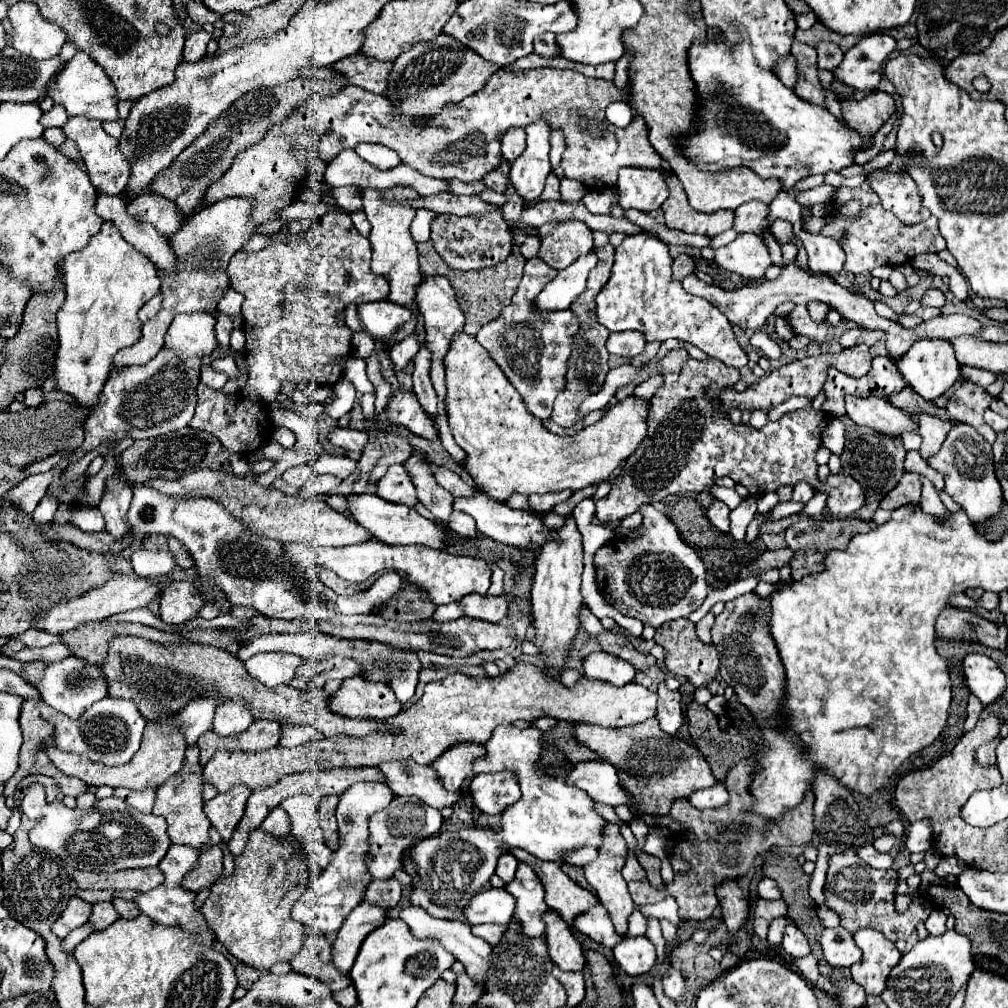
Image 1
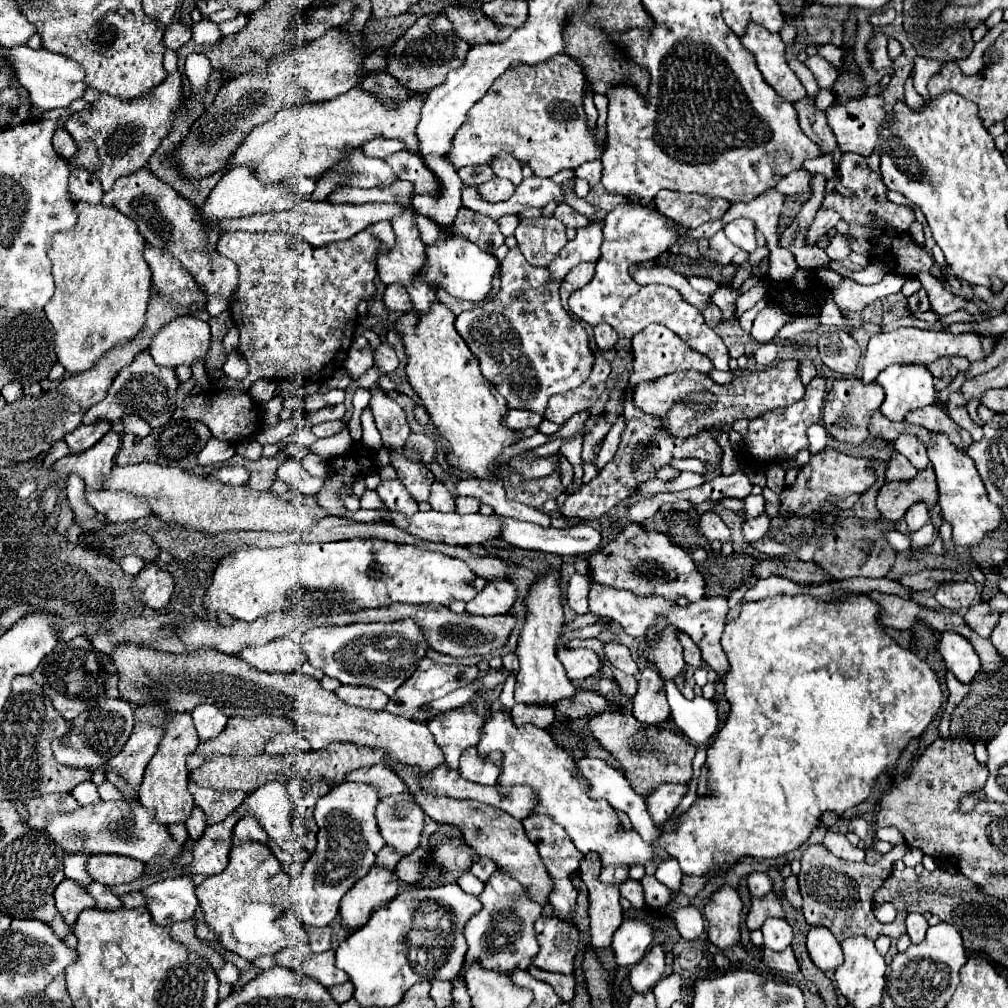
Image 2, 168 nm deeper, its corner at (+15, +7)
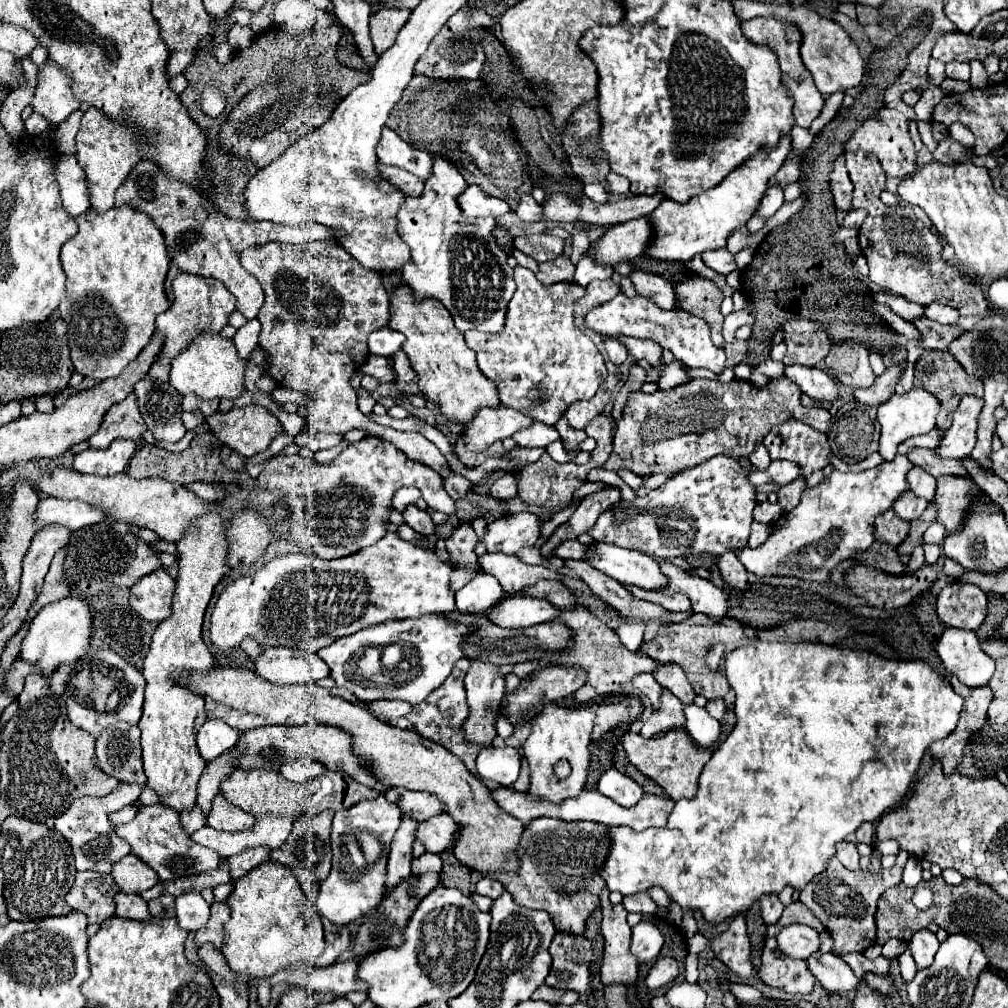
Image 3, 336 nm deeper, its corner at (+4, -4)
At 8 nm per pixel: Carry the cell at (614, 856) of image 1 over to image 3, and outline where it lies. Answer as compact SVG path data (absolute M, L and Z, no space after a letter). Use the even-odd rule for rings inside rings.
M609 889L601 891L603 923L601 933L605 937L605 953L601 963L603 983L633 983L637 979L637 959L629 953L631 927L627 923L627 909L609 903Z

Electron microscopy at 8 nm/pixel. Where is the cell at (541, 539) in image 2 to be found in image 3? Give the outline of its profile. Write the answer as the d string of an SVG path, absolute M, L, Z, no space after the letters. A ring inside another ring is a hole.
M593 543L591 547L587 547L585 561L605 575L617 579L619 583L637 585L647 591L665 587L667 581L665 575L661 575L659 571L659 563L653 557L607 543Z

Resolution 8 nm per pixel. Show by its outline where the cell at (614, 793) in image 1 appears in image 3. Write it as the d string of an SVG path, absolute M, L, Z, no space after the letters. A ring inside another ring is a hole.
M613 767L601 775L597 791L623 807L633 807L643 797L643 789L633 779L629 779L627 775Z

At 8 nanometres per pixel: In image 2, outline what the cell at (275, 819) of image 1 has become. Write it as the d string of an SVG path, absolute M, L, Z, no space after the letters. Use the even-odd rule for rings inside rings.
M252 816L238 820L236 826L234 826L234 832L232 832L232 844L246 842L246 840L254 840L254 842L260 842L260 844L268 842L268 834L262 830L258 820L252 820Z

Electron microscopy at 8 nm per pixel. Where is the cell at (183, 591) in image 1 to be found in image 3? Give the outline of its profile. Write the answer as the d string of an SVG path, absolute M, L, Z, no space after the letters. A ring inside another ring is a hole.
M157 569L131 587L129 603L143 619L159 623L171 615L173 591L175 579L165 569Z

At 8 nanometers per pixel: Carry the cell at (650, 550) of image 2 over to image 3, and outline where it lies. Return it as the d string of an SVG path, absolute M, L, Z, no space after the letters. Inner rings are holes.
M661 561L661 573L667 577L667 585L659 589L661 595L675 595L683 593L691 599L695 613L705 613L711 617L725 617L727 615L727 595L723 589L715 587L709 579L703 579L689 569L681 569L673 563Z

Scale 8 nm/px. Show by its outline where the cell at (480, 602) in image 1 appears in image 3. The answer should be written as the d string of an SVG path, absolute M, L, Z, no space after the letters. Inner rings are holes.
M503 597L493 605L487 617L499 627L529 627L537 623L547 623L557 617L557 607L547 599L537 597Z

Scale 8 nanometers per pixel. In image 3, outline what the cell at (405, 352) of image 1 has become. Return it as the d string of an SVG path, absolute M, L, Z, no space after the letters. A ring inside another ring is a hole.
M397 351L393 355L395 359L395 371L397 371L397 381L399 383L409 383L415 377L415 371L411 369L411 363L403 351Z

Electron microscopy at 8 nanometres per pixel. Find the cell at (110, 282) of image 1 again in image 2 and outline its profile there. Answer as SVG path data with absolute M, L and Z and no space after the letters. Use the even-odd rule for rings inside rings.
M76 202L76 212L78 212L78 222L74 224L74 228L66 230L66 232L56 232L50 236L50 246L48 246L48 254L50 254L50 260L52 260L52 274L54 274L54 280L56 280L56 292L54 296L50 298L50 302L44 306L44 312L48 316L48 320L52 322L54 330L56 330L56 336L54 336L54 344L56 344L56 354L58 354L58 362L68 370L68 372L84 372L84 370L90 370L96 360L100 360L110 348L118 346L118 344L126 344L128 340L132 340L140 328L144 326L144 314L146 314L146 304L150 300L150 268L144 260L144 238L140 236L138 228L136 228L136 222L132 222L128 216L124 216L118 208L112 208L112 206L104 206L104 204L88 204L88 202Z

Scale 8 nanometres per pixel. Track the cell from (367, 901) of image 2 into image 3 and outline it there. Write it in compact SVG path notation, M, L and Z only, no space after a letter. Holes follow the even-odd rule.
M401 819L401 827L397 829L389 861L387 861L387 879L385 879L385 891L395 889L401 881L411 877L411 845L415 841L415 823L413 819Z

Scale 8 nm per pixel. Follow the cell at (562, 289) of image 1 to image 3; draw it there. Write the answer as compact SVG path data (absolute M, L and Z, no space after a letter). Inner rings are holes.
M647 217L607 227L605 233L591 243L589 255L597 265L615 267L627 263L643 253L647 231L651 231L651 227L647 227Z

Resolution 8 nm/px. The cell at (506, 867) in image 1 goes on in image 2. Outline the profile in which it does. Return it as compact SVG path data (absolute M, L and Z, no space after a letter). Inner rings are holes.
M480 858L478 862L474 862L474 864L472 864L470 872L472 872L478 880L486 882L486 880L496 872L496 866L494 866L494 862L492 862L492 860L488 860L488 858Z

